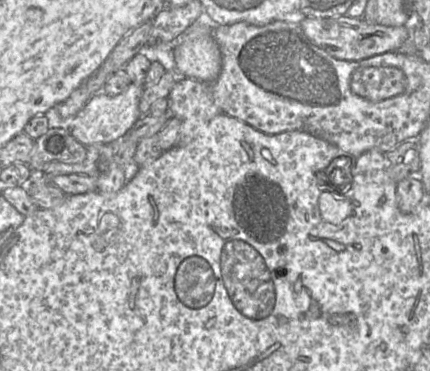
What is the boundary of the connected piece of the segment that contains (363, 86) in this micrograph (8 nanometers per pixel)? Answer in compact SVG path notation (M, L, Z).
M366 67L357 69L351 77L351 91L370 102L381 102L402 94L406 77L396 67Z

